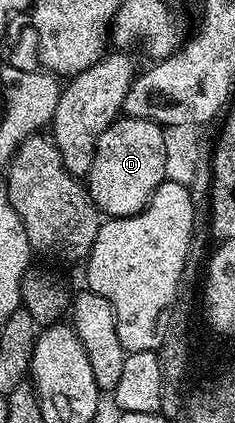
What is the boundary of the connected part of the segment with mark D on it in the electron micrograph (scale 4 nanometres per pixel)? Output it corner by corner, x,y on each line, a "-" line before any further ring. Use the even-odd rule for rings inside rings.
118,117
96,138
94,165
86,176
88,196
105,216
122,219
137,215
165,182
167,160
165,128
149,119

